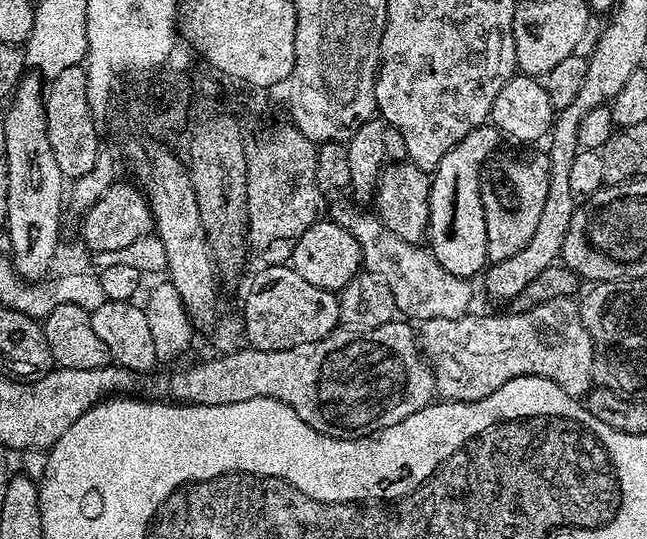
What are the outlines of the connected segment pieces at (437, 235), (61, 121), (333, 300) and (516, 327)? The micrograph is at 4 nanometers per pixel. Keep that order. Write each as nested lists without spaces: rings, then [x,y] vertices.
[[[491,123],[470,130],[470,134],[466,134],[458,146],[451,148],[446,158],[442,158],[440,165],[431,173],[430,222],[426,244],[442,270],[450,270],[450,274],[455,276],[472,278],[480,267],[479,272],[489,263],[480,181],[493,155],[491,152],[499,146],[500,140],[502,133],[492,127]]]
[[[70,66],[68,70],[62,71],[57,76],[47,81],[44,98],[44,117],[46,118],[46,130],[50,134],[50,146],[54,150],[54,158],[58,161],[58,170],[62,170],[65,181],[73,182],[82,178],[84,174],[93,169],[98,161],[98,152],[102,145],[102,139],[96,129],[98,123],[91,116],[89,99],[86,96],[87,70],[84,66]]]
[[[270,264],[252,280],[242,315],[247,343],[258,350],[290,350],[318,342],[336,331],[341,323],[337,293],[331,288],[310,286],[288,264]]]
[[[572,296],[542,302],[525,312],[508,312],[504,316],[434,318],[423,321],[418,328],[418,343],[424,358],[432,365],[436,396],[444,402],[474,402],[494,394],[506,382],[519,376],[541,376],[553,380],[568,396],[587,397],[594,381],[594,342],[590,330],[580,317],[579,303]]]

